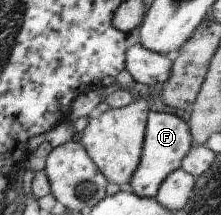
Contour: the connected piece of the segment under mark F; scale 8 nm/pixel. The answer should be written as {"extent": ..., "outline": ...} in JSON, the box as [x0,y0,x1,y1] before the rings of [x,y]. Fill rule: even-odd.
{"extent":[126,112,190,198],"outline":[[[148,112],[139,164],[133,171],[126,189],[138,197],[154,198],[163,178],[180,168],[181,159],[188,153],[190,146],[189,125],[180,117],[164,112]]]}

